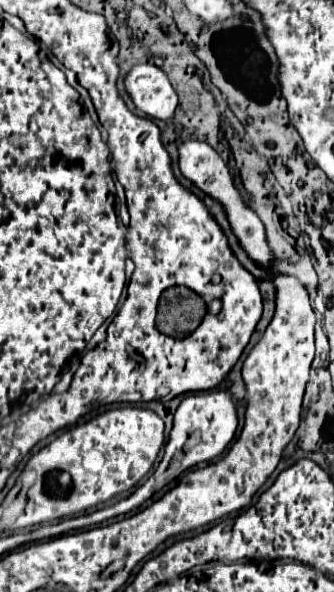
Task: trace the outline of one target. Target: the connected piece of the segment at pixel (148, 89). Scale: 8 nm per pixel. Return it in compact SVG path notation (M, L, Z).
M137 65L125 77L125 87L139 111L153 119L169 119L177 109L177 93L167 75L151 65Z

